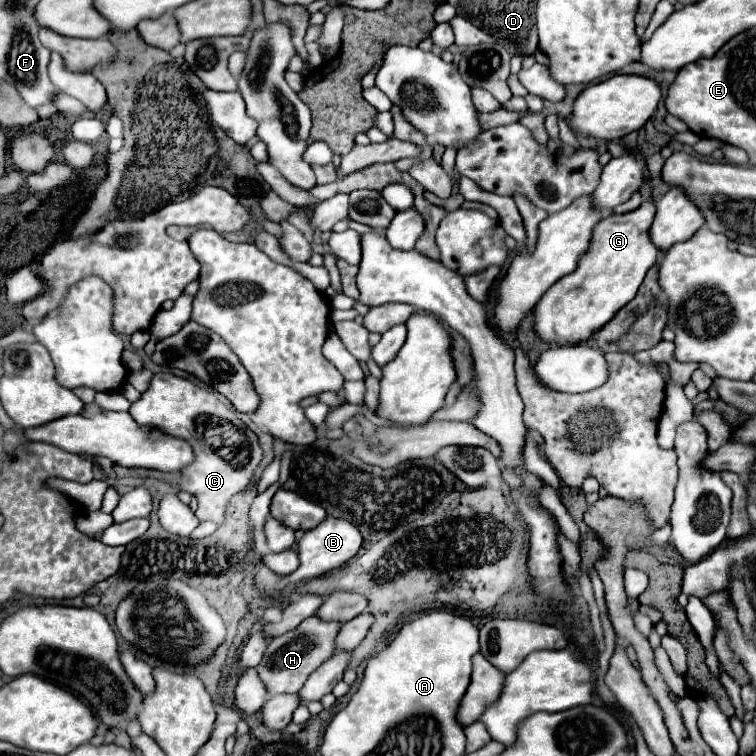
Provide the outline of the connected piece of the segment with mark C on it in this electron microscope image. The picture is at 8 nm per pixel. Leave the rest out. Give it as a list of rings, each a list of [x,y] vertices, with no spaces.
[[[156,372],[150,388],[132,402],[130,414],[138,424],[152,424],[158,430],[184,438],[192,444],[198,460],[182,470],[180,488],[198,498],[196,516],[200,520],[224,522],[228,500],[250,482],[262,460],[262,448],[256,434],[212,392],[172,372]]]

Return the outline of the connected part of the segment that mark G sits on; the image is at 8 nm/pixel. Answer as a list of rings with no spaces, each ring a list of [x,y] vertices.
[[[650,200],[650,202],[642,202],[640,208],[628,212],[628,214],[620,214],[620,216],[612,214],[598,222],[598,226],[594,228],[590,250],[580,258],[578,268],[572,274],[560,278],[556,284],[552,284],[552,288],[540,298],[540,304],[536,304],[536,308],[534,308],[534,312],[536,312],[534,330],[540,334],[542,340],[556,342],[556,344],[586,342],[596,330],[600,330],[608,320],[612,320],[612,316],[622,306],[626,306],[636,296],[646,272],[664,254],[664,250],[656,248],[652,244],[652,240],[648,238],[648,228],[652,226],[654,214],[656,214],[656,202]]]

